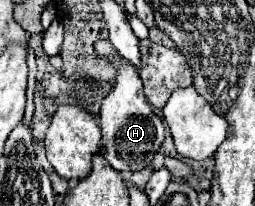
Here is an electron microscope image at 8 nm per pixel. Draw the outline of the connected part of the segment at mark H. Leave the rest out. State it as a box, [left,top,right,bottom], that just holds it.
[94,40,164,172]

